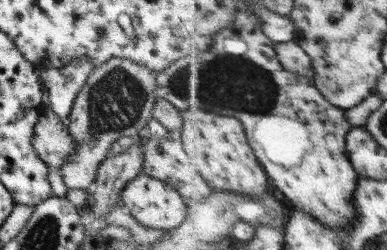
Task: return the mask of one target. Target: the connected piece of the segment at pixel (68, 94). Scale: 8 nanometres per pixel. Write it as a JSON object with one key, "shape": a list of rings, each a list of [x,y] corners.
{"shape":[[[87,57],[69,60],[58,68],[41,67],[38,69],[40,84],[47,90],[49,104],[47,107],[58,115],[67,117],[75,96],[80,94],[83,85],[94,65]]]}

